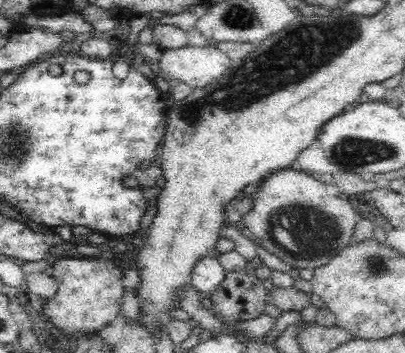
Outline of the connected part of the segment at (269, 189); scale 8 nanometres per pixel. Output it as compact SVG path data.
M292 168L270 174L260 181L257 186L258 190L255 192L254 206L244 215L242 220L250 234L254 234L254 238L258 238L258 242L263 242L263 247L268 252L301 269L313 270L324 266L336 254L340 254L344 248L352 243L355 226L359 219L356 210L346 200L328 196L322 179L322 177L309 175Z

